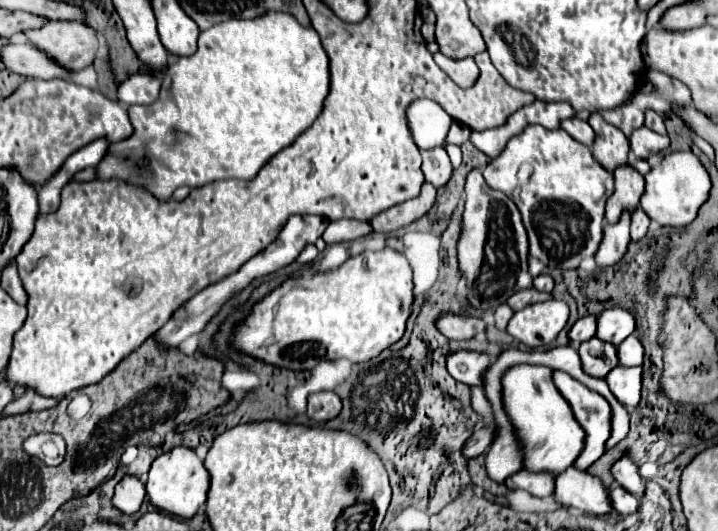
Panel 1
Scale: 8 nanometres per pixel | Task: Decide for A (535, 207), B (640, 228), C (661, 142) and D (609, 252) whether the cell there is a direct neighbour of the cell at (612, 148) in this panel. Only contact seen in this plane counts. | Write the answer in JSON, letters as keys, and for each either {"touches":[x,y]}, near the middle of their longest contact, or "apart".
{"A":{"touches":[599,162]},"B":"apart","C":{"touches":[629,143]},"D":"apart"}

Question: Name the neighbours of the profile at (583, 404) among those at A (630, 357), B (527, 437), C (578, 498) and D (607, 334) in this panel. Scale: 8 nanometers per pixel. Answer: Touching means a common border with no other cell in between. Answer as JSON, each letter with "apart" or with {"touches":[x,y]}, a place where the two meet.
{"A":"apart","B":{"touches":[571,411]},"C":{"touches":[579,469]},"D":"apart"}

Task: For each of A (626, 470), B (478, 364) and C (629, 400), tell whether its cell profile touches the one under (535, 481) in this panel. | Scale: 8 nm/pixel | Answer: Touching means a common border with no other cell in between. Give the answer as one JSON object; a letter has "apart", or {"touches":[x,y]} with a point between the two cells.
{"A":"apart","B":"apart","C":"apart"}

